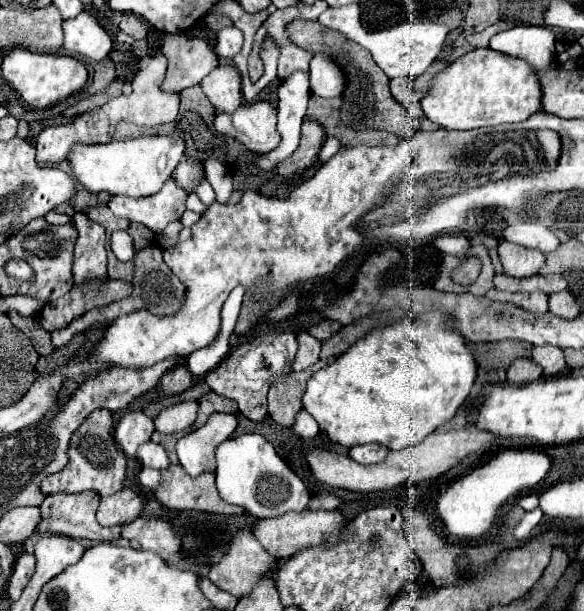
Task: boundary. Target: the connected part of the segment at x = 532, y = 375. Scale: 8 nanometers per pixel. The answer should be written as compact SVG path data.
M529 358L515 360L511 364L511 368L507 370L507 382L513 384L513 386L521 386L521 384L539 380L541 376L543 376L543 368L539 368L539 364L535 364Z

